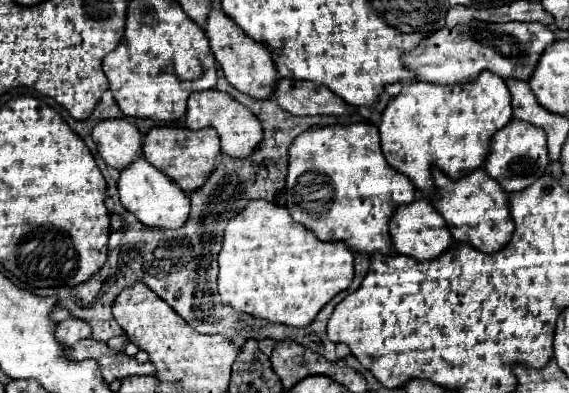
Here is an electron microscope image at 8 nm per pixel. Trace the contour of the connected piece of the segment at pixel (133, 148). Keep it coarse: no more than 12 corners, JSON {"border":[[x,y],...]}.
{"border":[[124,118],[96,122],[92,140],[116,170],[132,164],[142,146]]}

